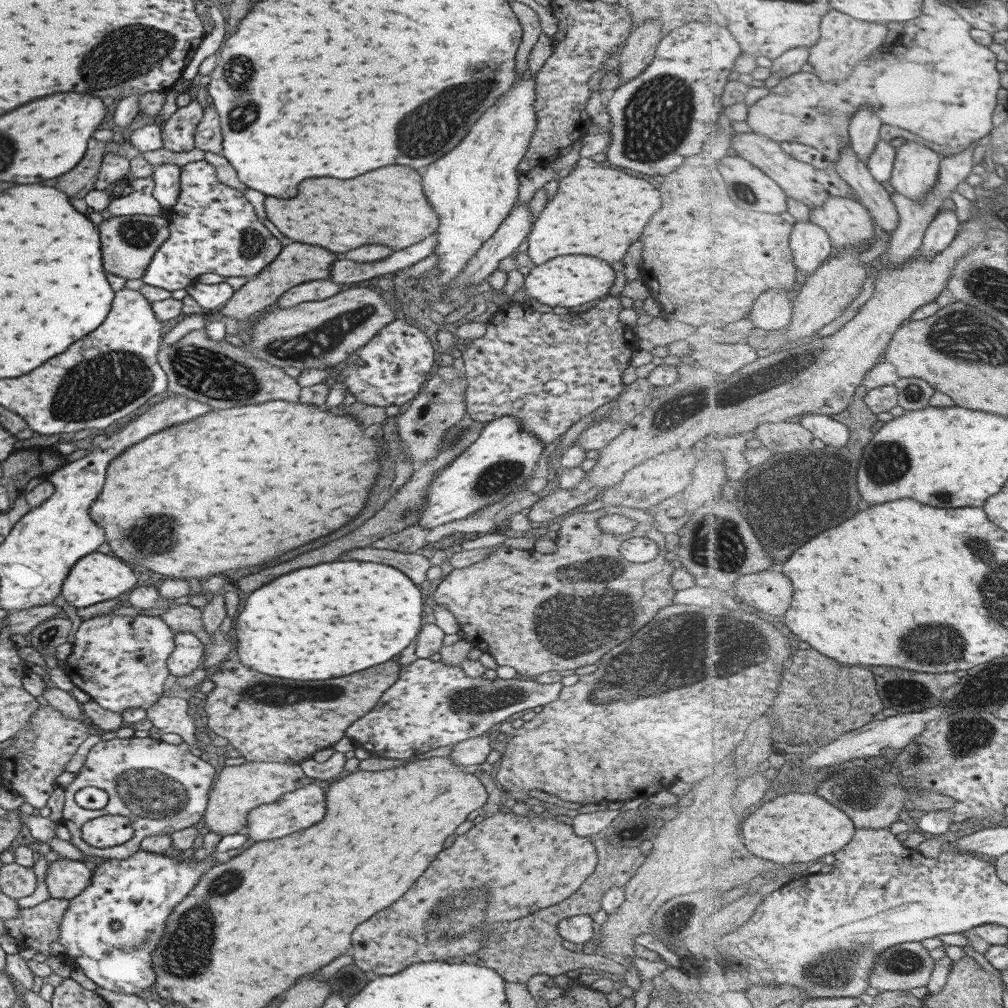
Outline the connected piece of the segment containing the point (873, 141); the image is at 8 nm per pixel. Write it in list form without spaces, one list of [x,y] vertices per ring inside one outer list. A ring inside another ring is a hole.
[[[863,106],[857,116],[851,121],[851,140],[855,154],[859,154],[859,160],[868,162],[871,154],[880,141],[879,132],[884,122],[875,108]]]

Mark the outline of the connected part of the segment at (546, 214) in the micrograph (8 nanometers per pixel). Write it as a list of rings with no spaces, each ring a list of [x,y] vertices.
[[[579,157],[574,163],[573,169],[565,172],[560,176],[561,180],[557,184],[555,196],[543,206],[543,210],[526,237],[527,250],[525,253],[531,258],[531,264],[539,266],[541,262],[545,262],[549,258],[565,256],[565,254],[595,256],[595,258],[605,260],[607,264],[619,262],[625,256],[625,250],[629,248],[629,244],[641,236],[645,224],[657,212],[659,192],[645,180],[639,180],[639,178],[627,176],[619,170],[602,166],[589,157]]]

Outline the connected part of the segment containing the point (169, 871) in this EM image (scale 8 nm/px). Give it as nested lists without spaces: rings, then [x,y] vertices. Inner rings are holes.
[[[243,832],[222,836],[215,850],[202,860],[184,858],[182,853],[155,854],[140,848],[125,860],[106,858],[91,870],[89,886],[77,896],[67,899],[67,908],[59,920],[59,944],[65,947],[61,958],[69,967],[77,967],[96,987],[113,992],[137,995],[149,990],[155,982],[150,955],[165,930],[171,909],[181,902],[201,879],[201,875],[215,865],[215,855],[226,850],[245,849],[251,844]],[[111,921],[119,921],[121,928],[111,929]]]

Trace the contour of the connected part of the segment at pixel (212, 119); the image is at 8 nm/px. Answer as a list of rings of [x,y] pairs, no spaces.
[[[211,102],[202,111],[201,120],[197,123],[195,134],[193,134],[193,146],[211,152],[221,154],[221,127],[219,127],[219,115],[213,109]]]

